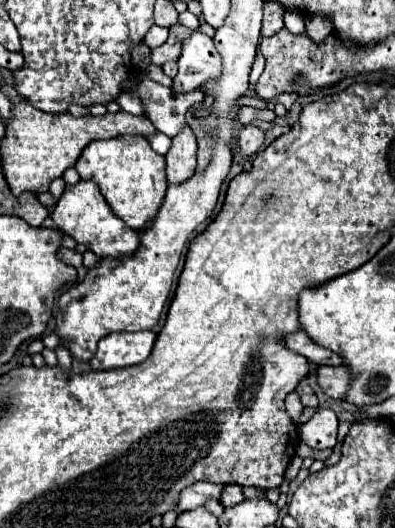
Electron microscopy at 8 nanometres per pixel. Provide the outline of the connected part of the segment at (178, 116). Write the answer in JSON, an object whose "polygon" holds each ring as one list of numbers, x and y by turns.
{"polygon":[[138,74,134,80,128,82,128,92,138,92,146,118,166,136,176,136,186,122,186,112,194,102,202,102,204,94,200,90,188,92,180,98,172,96,172,90,148,80,144,74]]}

